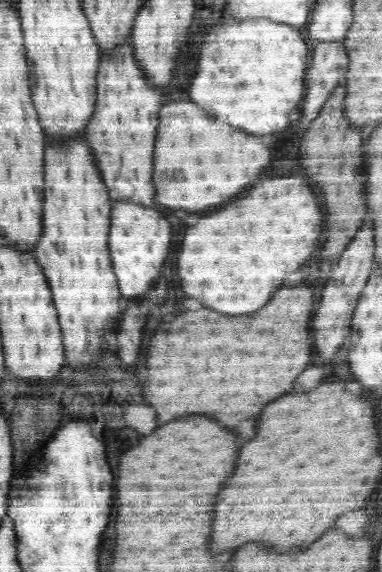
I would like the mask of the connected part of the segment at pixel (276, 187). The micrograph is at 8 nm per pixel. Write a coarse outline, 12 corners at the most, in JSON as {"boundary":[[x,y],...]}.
{"boundary":[[303,176],[259,182],[185,230],[181,292],[221,314],[271,300],[317,248]]}

